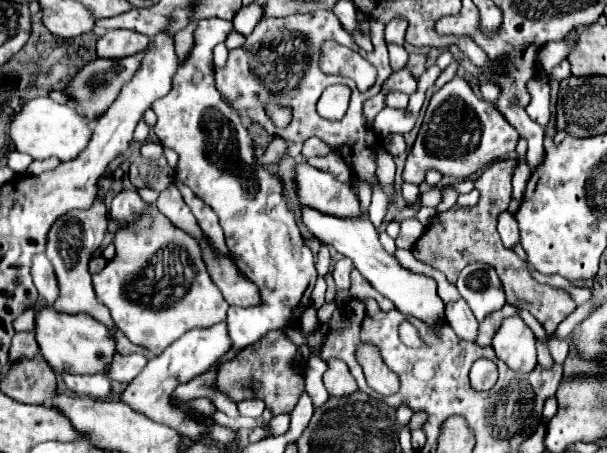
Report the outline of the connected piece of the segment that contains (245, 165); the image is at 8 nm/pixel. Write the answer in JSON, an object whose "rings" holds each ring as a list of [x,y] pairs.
{"rings":[[[200,20],[194,32],[196,44],[188,60],[178,68],[176,76],[172,78],[170,92],[158,98],[152,106],[158,118],[154,132],[160,144],[172,148],[180,158],[178,180],[190,186],[190,190],[216,212],[226,236],[230,260],[236,264],[240,274],[244,274],[244,278],[258,286],[262,300],[258,306],[228,308],[226,326],[228,336],[232,340],[232,348],[204,374],[192,378],[186,384],[180,384],[172,392],[170,404],[178,408],[180,402],[204,396],[214,402],[216,410],[228,416],[238,416],[236,402],[228,394],[220,392],[216,384],[220,364],[234,360],[236,352],[256,342],[256,338],[262,338],[266,332],[282,330],[284,326],[288,326],[294,320],[296,308],[302,308],[300,302],[310,300],[318,272],[314,268],[314,256],[304,244],[296,226],[296,216],[286,206],[280,180],[252,164],[252,136],[242,126],[238,112],[222,100],[220,92],[214,86],[212,48],[218,42],[224,42],[230,30],[230,20]]]}

